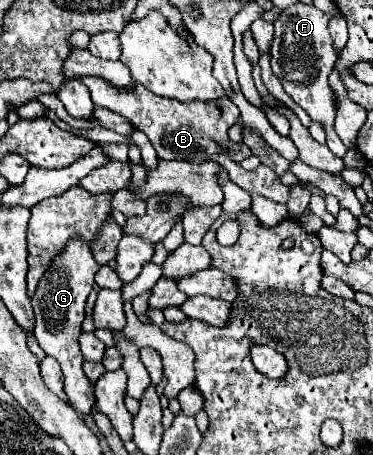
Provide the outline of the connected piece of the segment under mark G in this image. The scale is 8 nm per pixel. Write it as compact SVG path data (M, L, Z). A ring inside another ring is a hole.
M73 236L65 244L65 250L61 250L57 258L51 260L49 270L39 280L39 286L31 298L35 310L35 338L45 354L53 356L61 364L69 406L73 406L81 416L87 416L91 412L95 396L93 384L85 378L81 368L83 356L77 338L81 334L81 322L85 318L85 300L93 288L93 276L99 268L101 266L93 256L91 246L83 238Z

